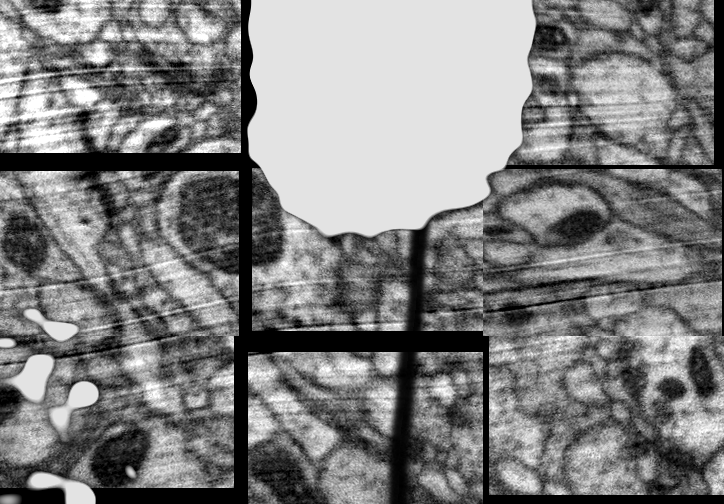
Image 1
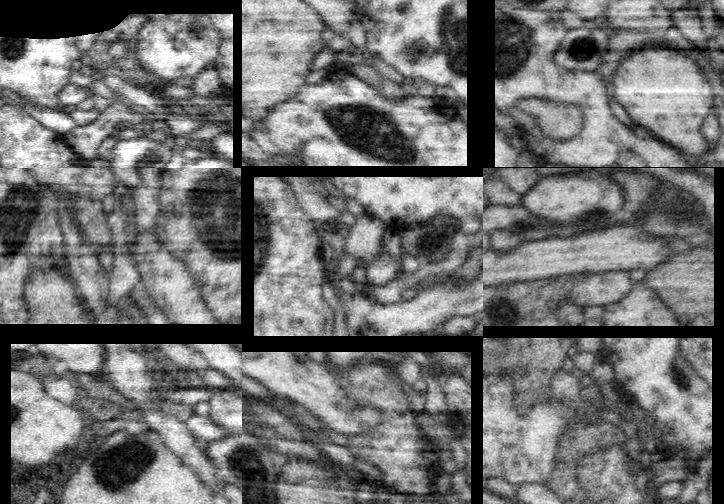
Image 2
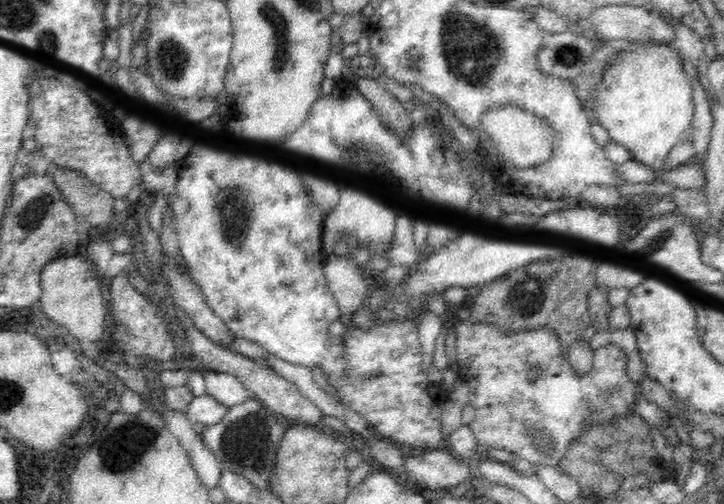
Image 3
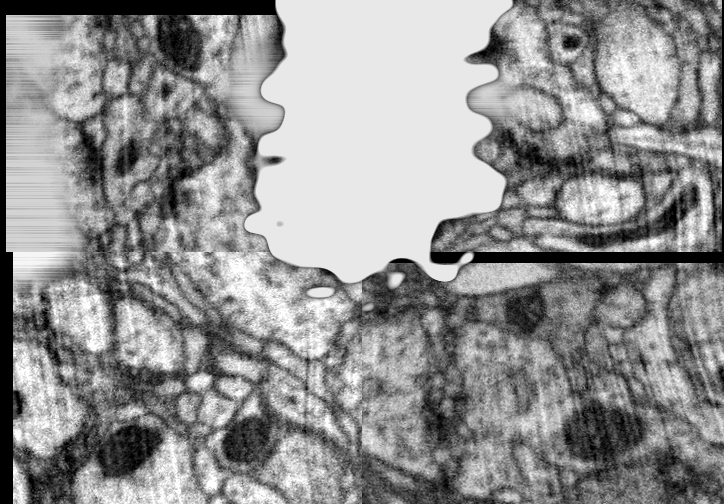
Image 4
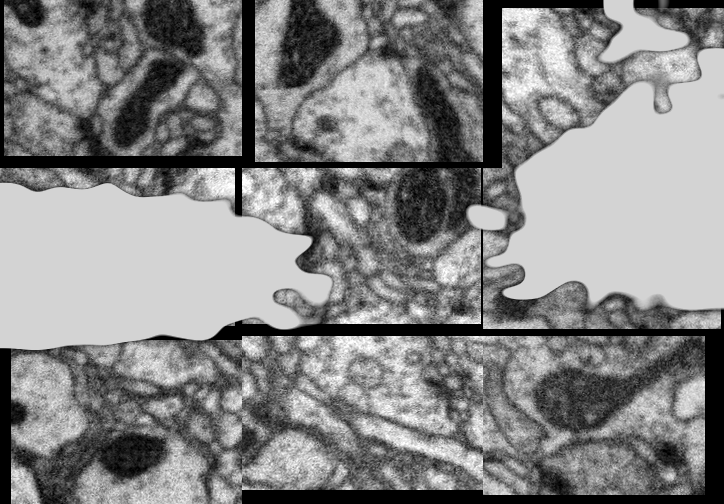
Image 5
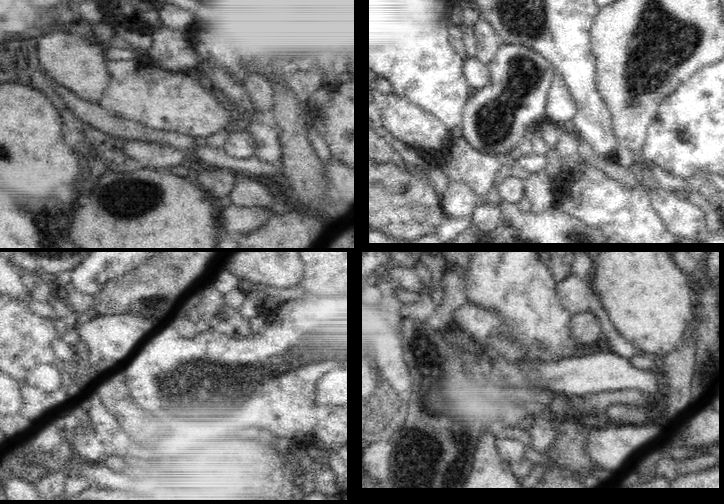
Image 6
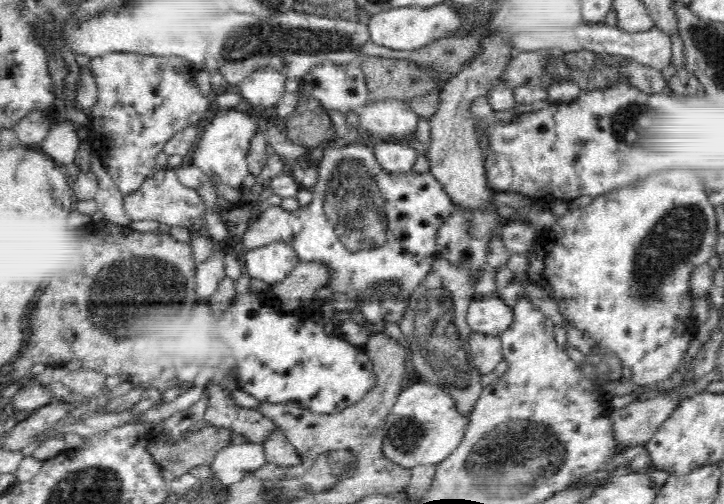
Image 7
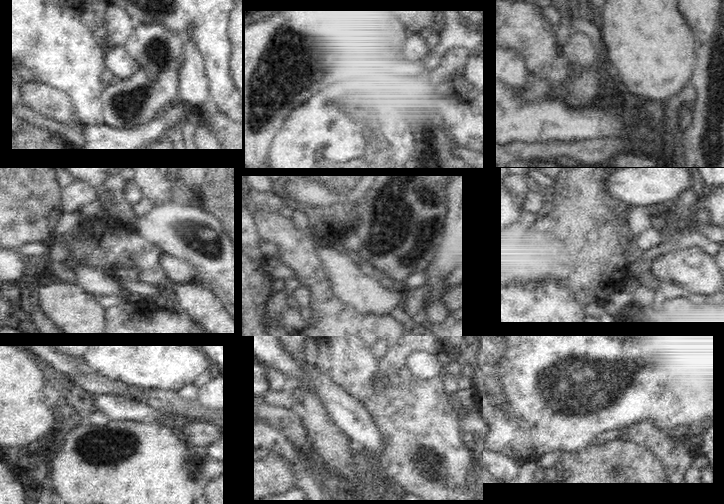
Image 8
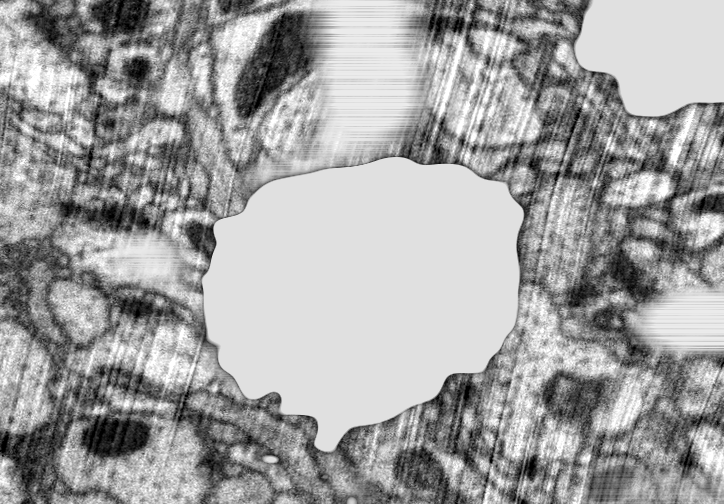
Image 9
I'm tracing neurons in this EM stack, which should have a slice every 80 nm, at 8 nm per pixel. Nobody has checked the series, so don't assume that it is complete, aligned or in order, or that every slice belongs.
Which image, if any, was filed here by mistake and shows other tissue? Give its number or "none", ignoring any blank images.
7

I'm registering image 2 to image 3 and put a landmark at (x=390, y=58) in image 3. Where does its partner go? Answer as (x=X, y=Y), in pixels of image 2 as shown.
(x=395, y=49)

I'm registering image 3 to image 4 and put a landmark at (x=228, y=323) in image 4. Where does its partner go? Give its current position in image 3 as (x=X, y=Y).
(x=215, y=313)

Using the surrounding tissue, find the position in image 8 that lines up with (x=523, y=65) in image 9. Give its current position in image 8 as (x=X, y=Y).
(x=539, y=69)

